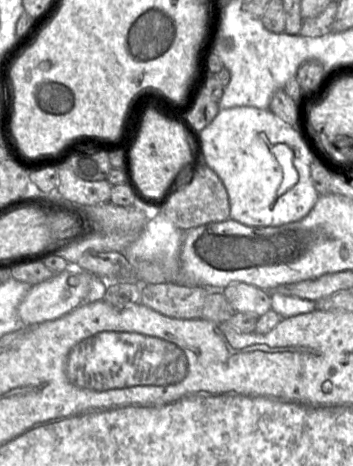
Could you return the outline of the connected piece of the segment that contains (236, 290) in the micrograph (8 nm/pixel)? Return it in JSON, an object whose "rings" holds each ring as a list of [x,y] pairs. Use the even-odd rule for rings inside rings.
{"rings":[[[234,283],[222,293],[236,312],[260,317],[271,310],[271,293],[253,285]]]}

